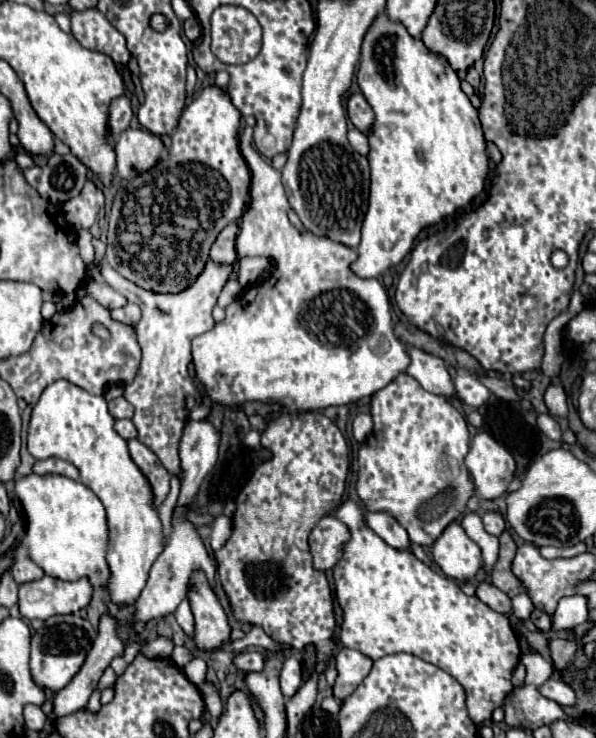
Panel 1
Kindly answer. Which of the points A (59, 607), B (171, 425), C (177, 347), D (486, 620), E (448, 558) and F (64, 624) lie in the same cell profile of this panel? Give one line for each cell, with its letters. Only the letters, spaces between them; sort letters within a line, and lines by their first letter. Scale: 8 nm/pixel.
A
B C
D
E
F

